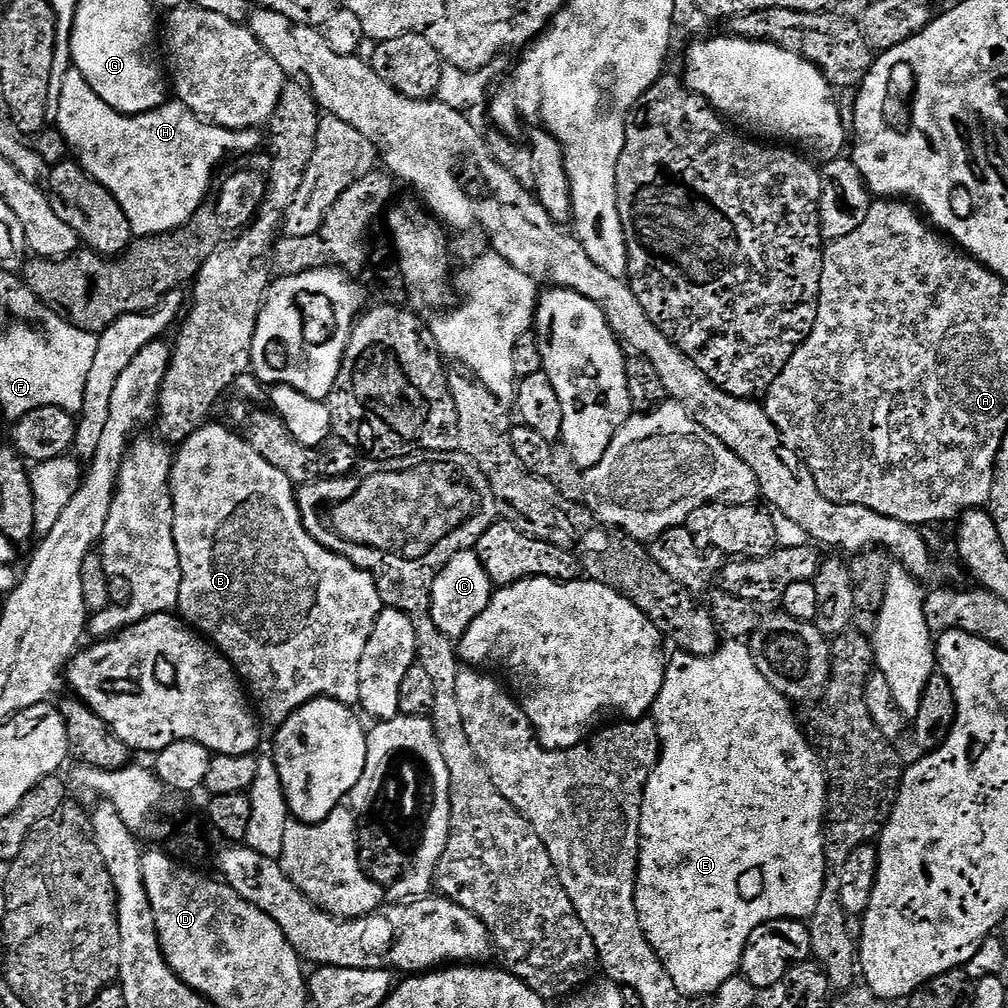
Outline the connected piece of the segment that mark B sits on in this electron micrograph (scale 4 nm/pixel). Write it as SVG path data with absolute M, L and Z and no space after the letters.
M210 423L200 426L183 440L172 462L172 529L182 570L179 615L197 633L207 637L216 651L232 663L254 705L255 715L265 725L279 726L286 723L302 705L319 696L328 696L331 700L340 700L349 706L355 705L359 698L360 656L375 630L375 622L382 609L377 578L371 572L365 572L352 564L346 556L339 556L320 545L304 528L299 506L296 504L297 493L287 476L256 453L243 435L235 436L230 429Z

